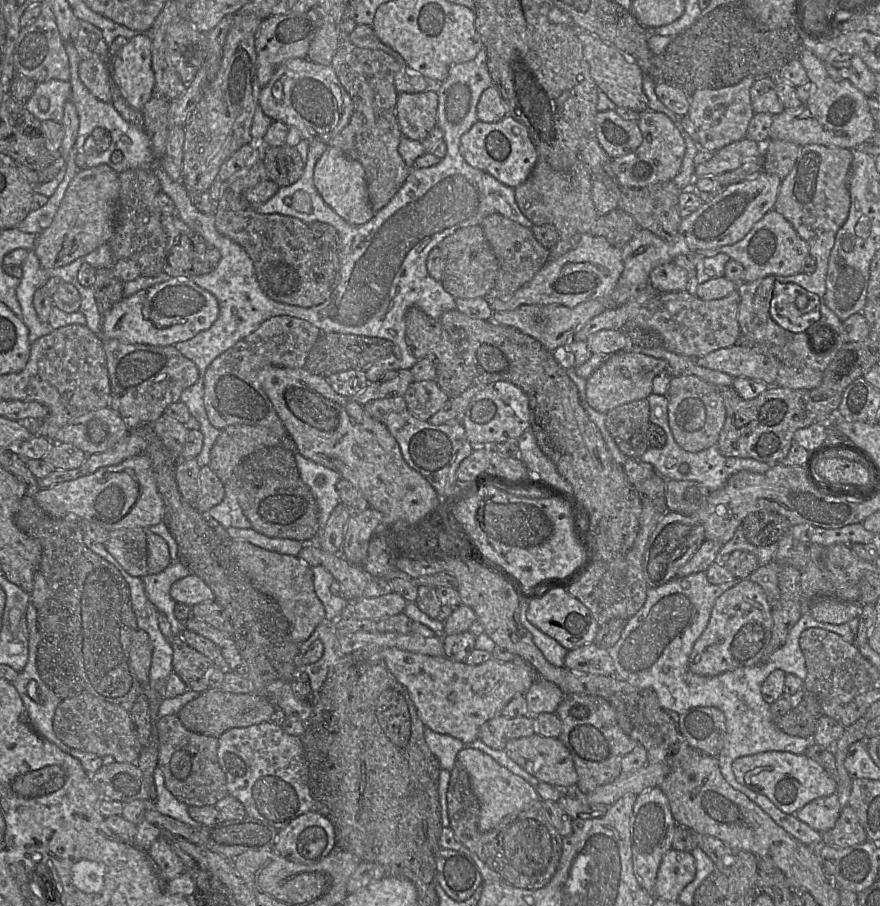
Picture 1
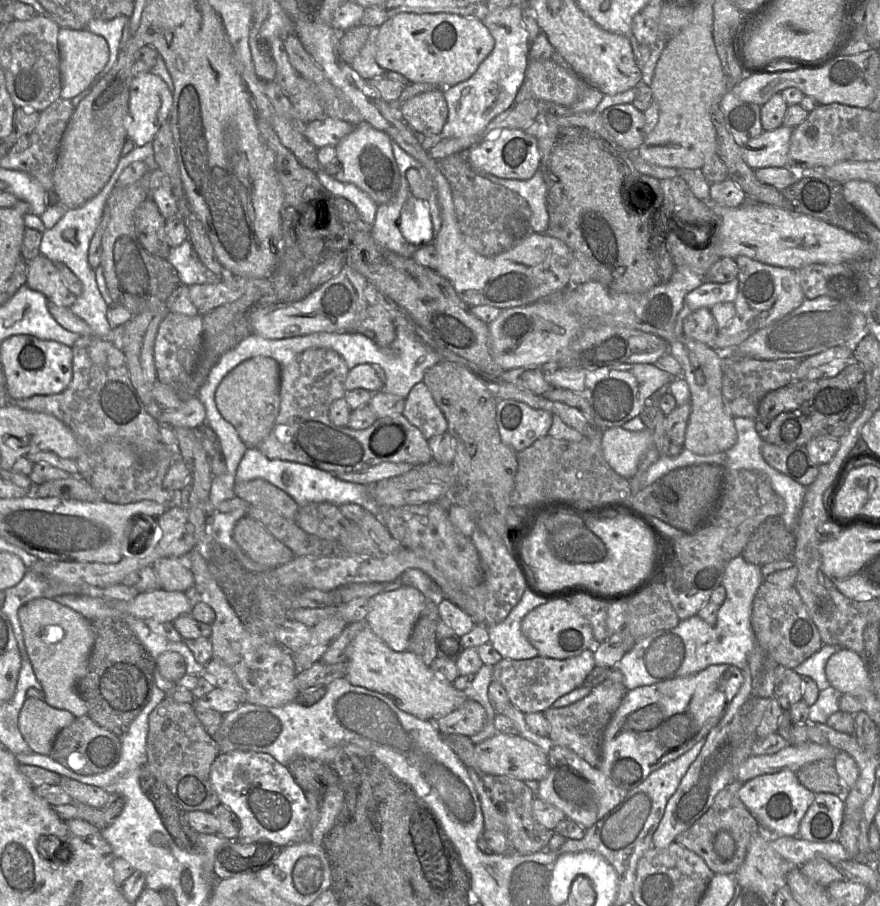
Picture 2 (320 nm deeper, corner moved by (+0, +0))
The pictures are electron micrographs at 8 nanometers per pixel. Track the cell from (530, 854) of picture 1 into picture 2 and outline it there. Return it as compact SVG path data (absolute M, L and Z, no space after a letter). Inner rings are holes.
M442 734L442 738L467 767L468 774L480 800L484 830L499 830L503 832L512 842L515 852L519 854L534 854L542 850L548 850L553 831L544 828L534 819L532 803L535 795L531 789L521 780L482 772L475 757L475 745L468 736Z

